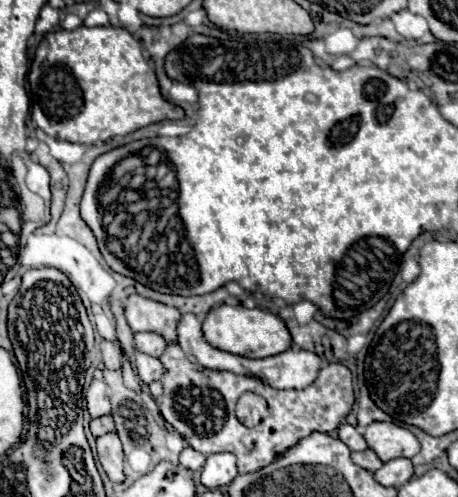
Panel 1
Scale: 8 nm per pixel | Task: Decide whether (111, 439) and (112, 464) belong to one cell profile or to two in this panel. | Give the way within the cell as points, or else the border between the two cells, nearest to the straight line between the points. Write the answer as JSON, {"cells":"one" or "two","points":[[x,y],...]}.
{"cells":"one","points":[[112,452]]}

